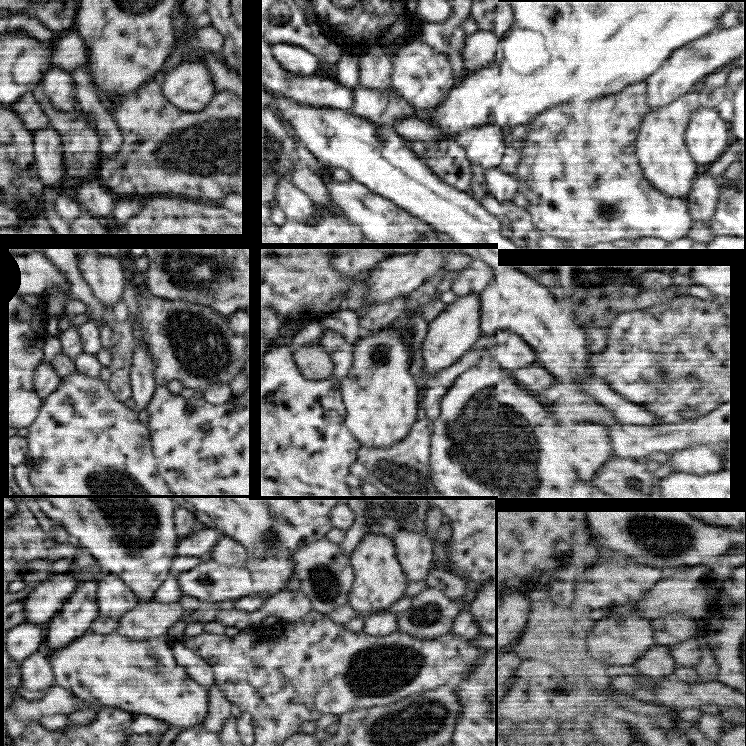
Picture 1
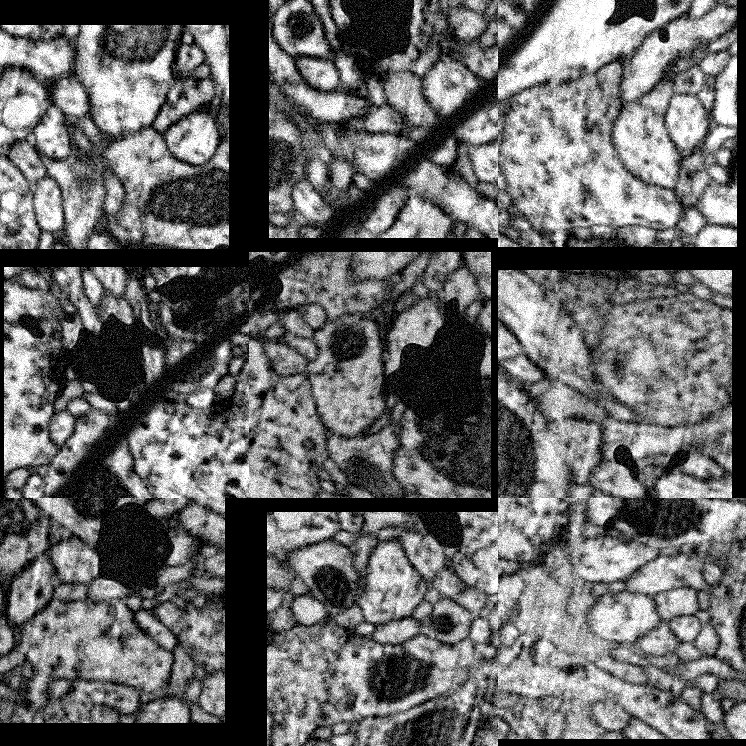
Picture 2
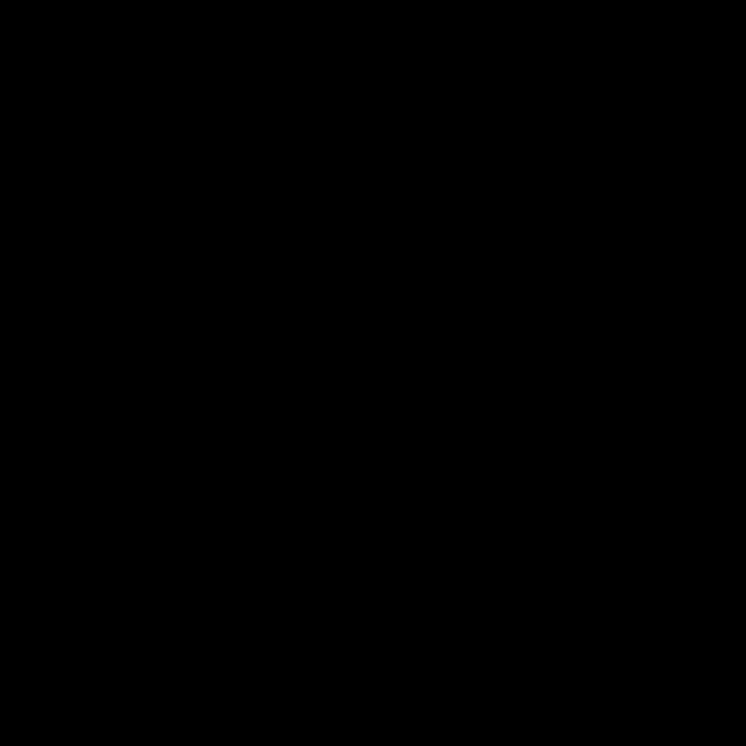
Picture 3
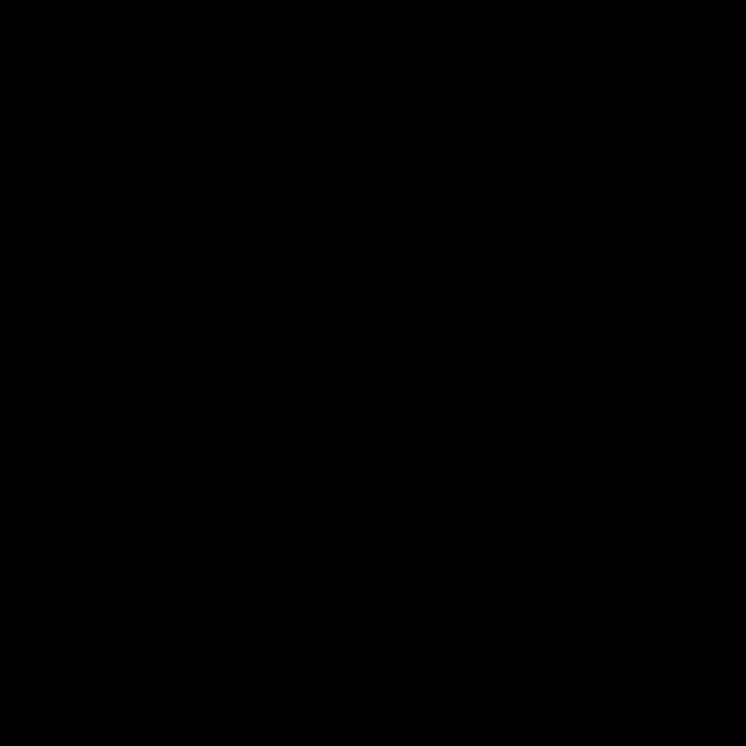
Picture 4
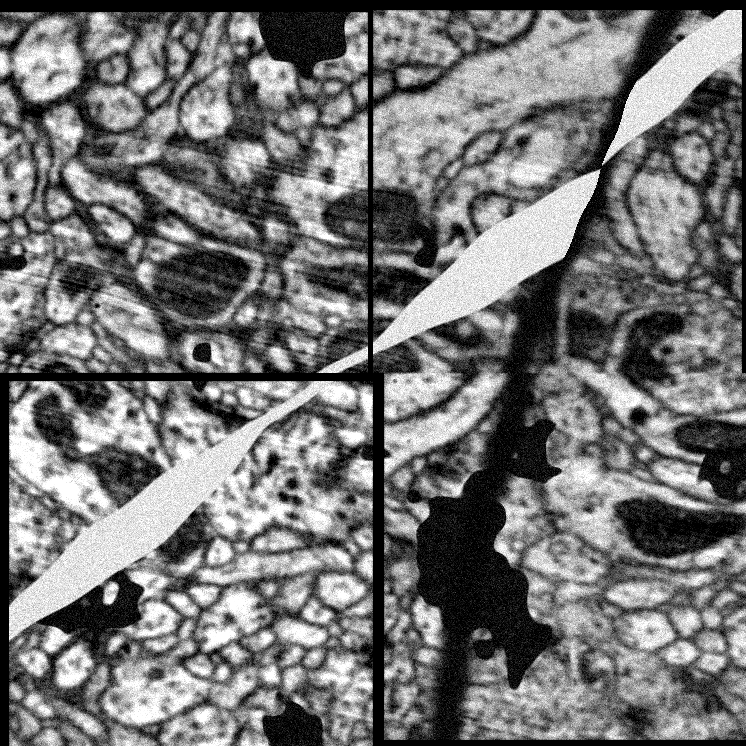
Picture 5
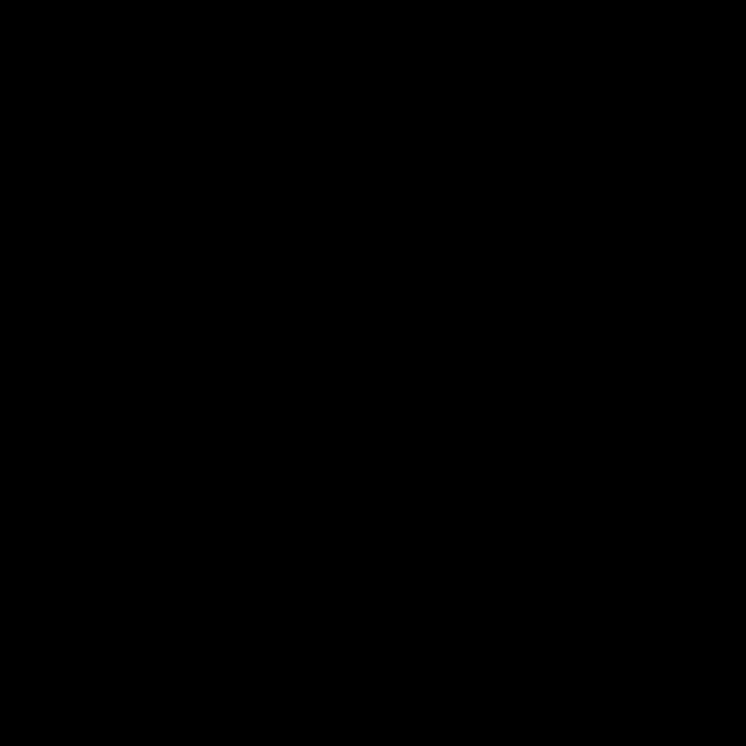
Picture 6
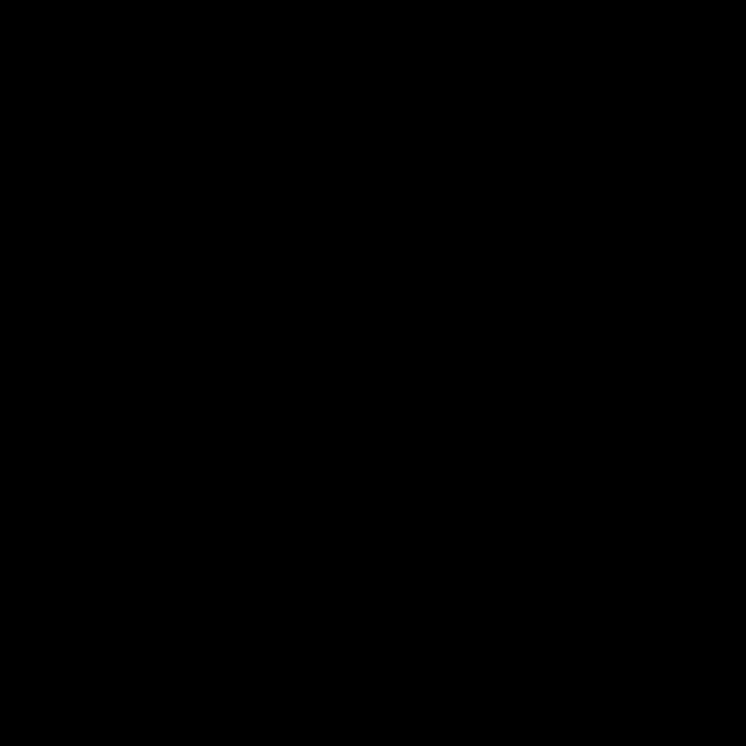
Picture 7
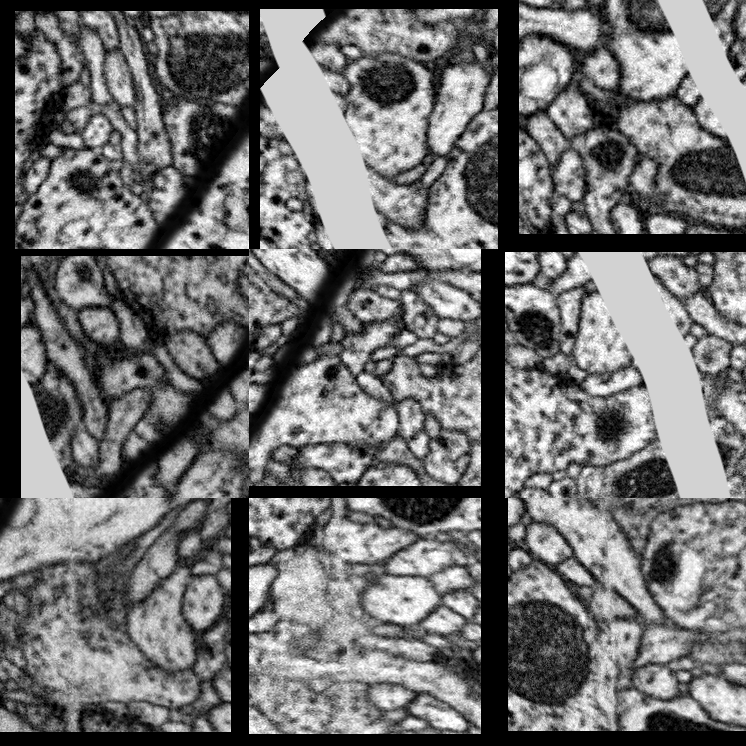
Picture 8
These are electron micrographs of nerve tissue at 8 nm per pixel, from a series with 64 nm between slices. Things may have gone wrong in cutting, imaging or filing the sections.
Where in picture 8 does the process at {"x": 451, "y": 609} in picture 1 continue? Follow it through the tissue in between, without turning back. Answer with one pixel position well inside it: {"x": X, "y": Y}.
{"x": 709, "y": 354}

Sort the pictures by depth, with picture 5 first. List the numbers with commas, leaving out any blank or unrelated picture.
5, 8, 2, 1

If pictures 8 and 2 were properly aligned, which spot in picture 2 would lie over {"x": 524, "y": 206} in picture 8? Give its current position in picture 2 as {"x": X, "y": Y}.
{"x": 11, "y": 236}

